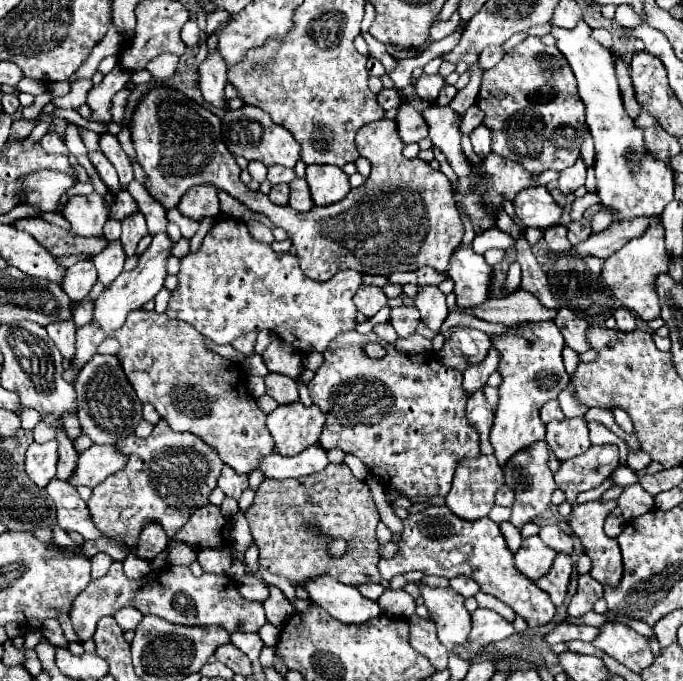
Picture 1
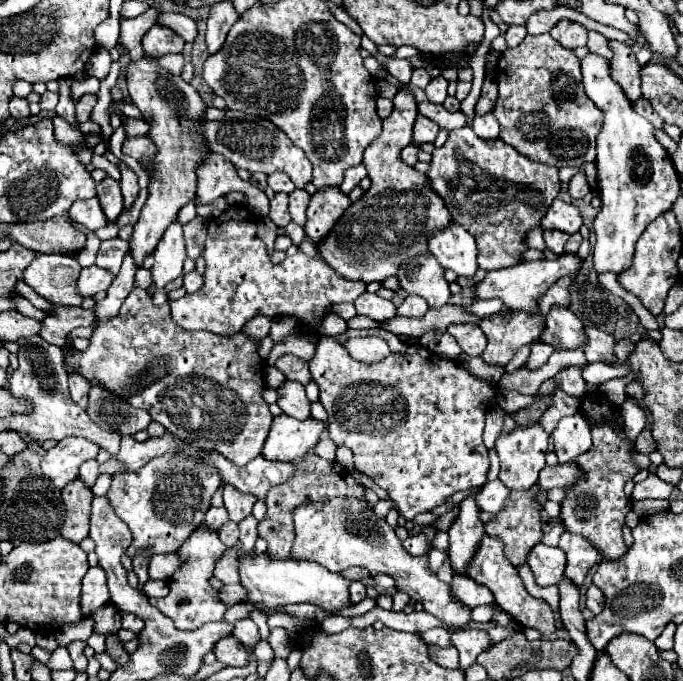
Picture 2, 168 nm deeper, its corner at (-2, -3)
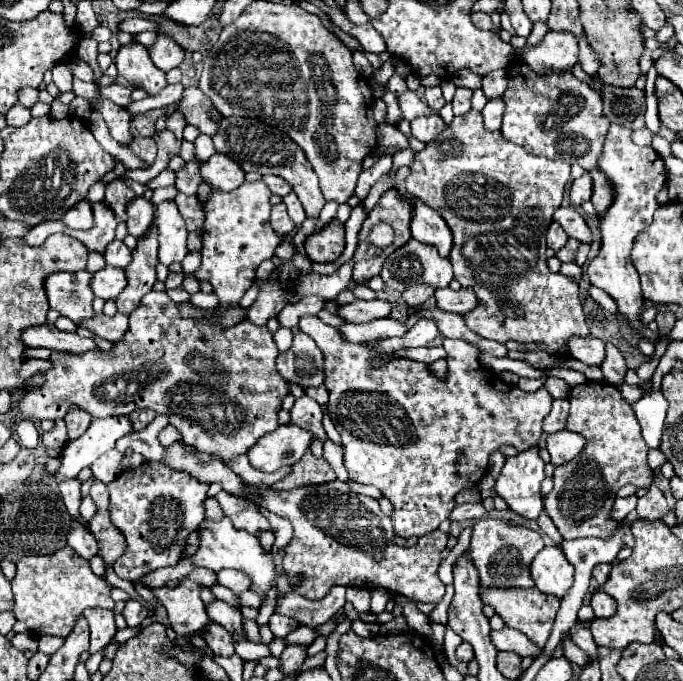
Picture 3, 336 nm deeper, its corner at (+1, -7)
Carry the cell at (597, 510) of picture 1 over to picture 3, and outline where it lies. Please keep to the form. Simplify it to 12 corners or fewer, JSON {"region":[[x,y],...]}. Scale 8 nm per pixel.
{"region":[[572,387],[566,429],[544,509],[564,539],[610,539],[618,489],[652,483],[618,387]]}

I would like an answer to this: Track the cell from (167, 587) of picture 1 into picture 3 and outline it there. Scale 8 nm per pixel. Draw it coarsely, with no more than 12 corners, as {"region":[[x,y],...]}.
{"region":[[206,567],[154,595],[164,603],[176,635],[190,635],[210,621],[200,599],[216,583]]}

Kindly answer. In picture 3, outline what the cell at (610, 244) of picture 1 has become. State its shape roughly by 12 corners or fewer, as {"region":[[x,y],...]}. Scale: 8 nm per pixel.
{"region":[[452,291],[434,293],[440,309],[468,313],[478,307],[474,291]]}

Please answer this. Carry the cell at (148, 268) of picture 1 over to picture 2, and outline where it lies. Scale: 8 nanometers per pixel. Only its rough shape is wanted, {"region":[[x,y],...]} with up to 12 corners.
{"region":[[167,227],[153,255],[153,295],[183,273],[183,227]]}

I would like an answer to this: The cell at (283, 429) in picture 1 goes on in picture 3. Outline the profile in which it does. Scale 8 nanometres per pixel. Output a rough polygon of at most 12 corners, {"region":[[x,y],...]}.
{"region":[[280,425],[248,451],[250,465],[274,473],[294,465],[314,435]]}

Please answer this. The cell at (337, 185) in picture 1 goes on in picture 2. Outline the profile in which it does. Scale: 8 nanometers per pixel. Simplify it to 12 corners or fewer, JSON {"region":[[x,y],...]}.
{"region":[[339,189],[315,193],[307,237],[321,245],[349,205]]}

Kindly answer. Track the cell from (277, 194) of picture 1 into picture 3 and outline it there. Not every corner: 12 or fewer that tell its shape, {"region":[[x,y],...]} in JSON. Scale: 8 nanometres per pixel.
{"region":[[286,205],[272,207],[270,225],[280,237],[292,233],[294,223]]}

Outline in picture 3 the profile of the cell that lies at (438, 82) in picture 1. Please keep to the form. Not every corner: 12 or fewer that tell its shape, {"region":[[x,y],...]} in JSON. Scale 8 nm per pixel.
{"region":[[426,87],[426,103],[436,113],[446,105],[440,87]]}

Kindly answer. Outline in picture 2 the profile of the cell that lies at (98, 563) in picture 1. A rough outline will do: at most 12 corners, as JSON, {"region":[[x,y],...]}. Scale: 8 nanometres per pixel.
{"region":[[91,567],[83,579],[81,611],[89,617],[109,603],[105,573]]}

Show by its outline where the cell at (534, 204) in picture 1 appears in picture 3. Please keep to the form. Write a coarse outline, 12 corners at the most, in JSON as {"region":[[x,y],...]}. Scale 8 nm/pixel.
{"region":[[570,207],[556,209],[552,219],[568,237],[592,241],[584,217]]}

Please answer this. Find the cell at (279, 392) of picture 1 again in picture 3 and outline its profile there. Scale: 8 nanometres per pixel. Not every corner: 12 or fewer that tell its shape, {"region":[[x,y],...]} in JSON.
{"region":[[310,397],[296,399],[290,423],[326,439],[324,409]]}

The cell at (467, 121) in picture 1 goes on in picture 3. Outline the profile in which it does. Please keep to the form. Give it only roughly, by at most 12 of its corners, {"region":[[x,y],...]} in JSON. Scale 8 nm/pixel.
{"region":[[490,71],[482,77],[482,91],[496,99],[506,91],[508,71]]}

